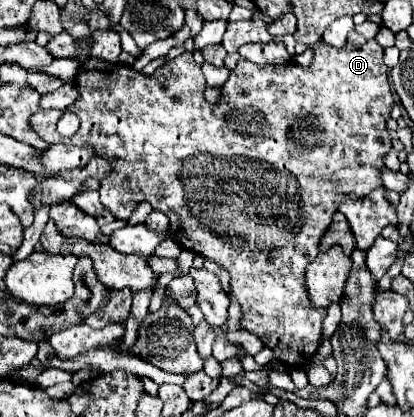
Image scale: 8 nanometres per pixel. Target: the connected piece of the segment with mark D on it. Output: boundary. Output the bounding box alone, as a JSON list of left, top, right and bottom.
[29,32,395,368]

